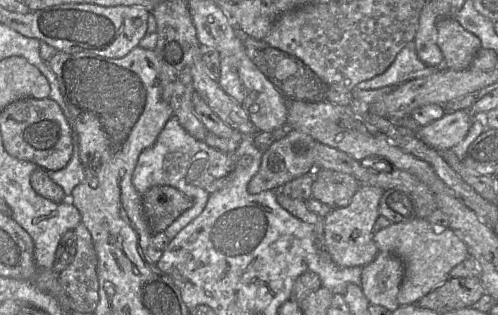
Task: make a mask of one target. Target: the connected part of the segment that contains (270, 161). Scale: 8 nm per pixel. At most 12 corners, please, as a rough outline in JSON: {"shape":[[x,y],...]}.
{"shape":[[288,129],[263,153],[250,194],[315,170],[309,135]]}

